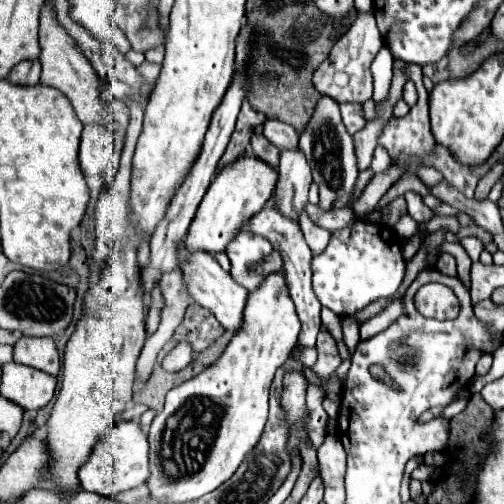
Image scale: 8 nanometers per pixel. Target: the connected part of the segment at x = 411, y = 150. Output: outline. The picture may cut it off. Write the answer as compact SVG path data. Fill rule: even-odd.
M406 64L404 68L404 74L406 78L410 78L414 84L416 84L416 90L418 90L418 102L410 108L410 112L404 116L404 118L390 118L386 124L384 124L384 130L378 138L378 144L384 146L392 158L392 162L398 162L400 156L420 156L420 158L426 158L430 154L434 154L434 148L436 148L436 138L430 130L430 116L428 116L428 92L422 84L422 68L416 66L416 64Z

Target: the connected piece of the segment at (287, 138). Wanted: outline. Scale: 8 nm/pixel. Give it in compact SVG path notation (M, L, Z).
M268 118L264 122L264 136L274 146L278 146L280 150L298 146L298 132L292 126L288 126L288 124L284 124L284 122L276 120L276 118Z

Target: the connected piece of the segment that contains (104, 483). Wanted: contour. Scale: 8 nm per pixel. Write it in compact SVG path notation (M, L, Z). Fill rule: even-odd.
M116 422L112 430L108 430L92 448L88 460L78 470L80 486L86 492L96 492L102 496L116 498L120 492L132 490L136 486L146 484L150 478L150 462L148 462L148 436L142 430L140 422Z

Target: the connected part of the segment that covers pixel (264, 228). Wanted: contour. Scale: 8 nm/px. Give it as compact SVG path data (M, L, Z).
M262 208L260 214L256 214L254 218L248 220L248 224L244 224L244 230L252 230L252 232L258 232L260 236L268 238L272 242L272 246L280 252L284 252L284 272L286 272L286 284L288 284L288 290L290 290L290 296L296 304L296 312L300 314L300 322L302 322L302 332L300 332L300 338L298 338L298 344L302 346L314 346L316 344L316 336L318 336L318 326L320 326L320 302L316 302L316 296L312 294L312 284L310 284L310 258L312 258L312 252L304 240L304 234L300 230L300 224L284 214L280 214L278 210L268 210Z

